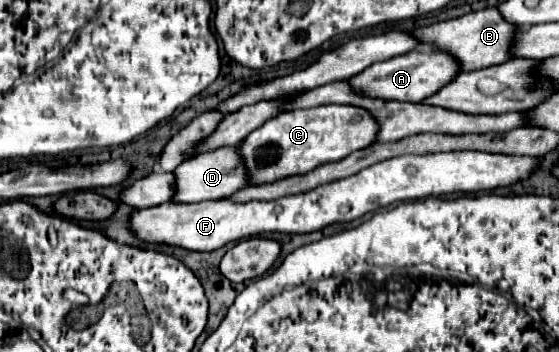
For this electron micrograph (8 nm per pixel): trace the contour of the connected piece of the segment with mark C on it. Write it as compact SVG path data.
M327 104L309 110L283 112L267 120L255 132L247 134L237 148L241 152L239 156L247 172L247 184L261 186L311 172L313 168L327 162L343 160L355 150L371 146L375 136L377 136L377 122L369 112L351 106Z

